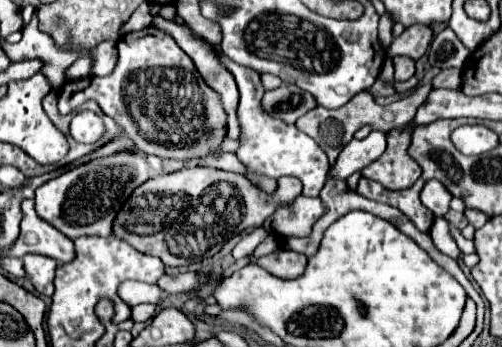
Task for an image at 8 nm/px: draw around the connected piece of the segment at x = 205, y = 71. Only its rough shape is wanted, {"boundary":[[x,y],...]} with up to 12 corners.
{"boundary":[[163,17],[159,25],[193,59],[199,75],[219,93],[227,137],[239,139],[239,91],[219,61],[219,45],[187,25]]}

